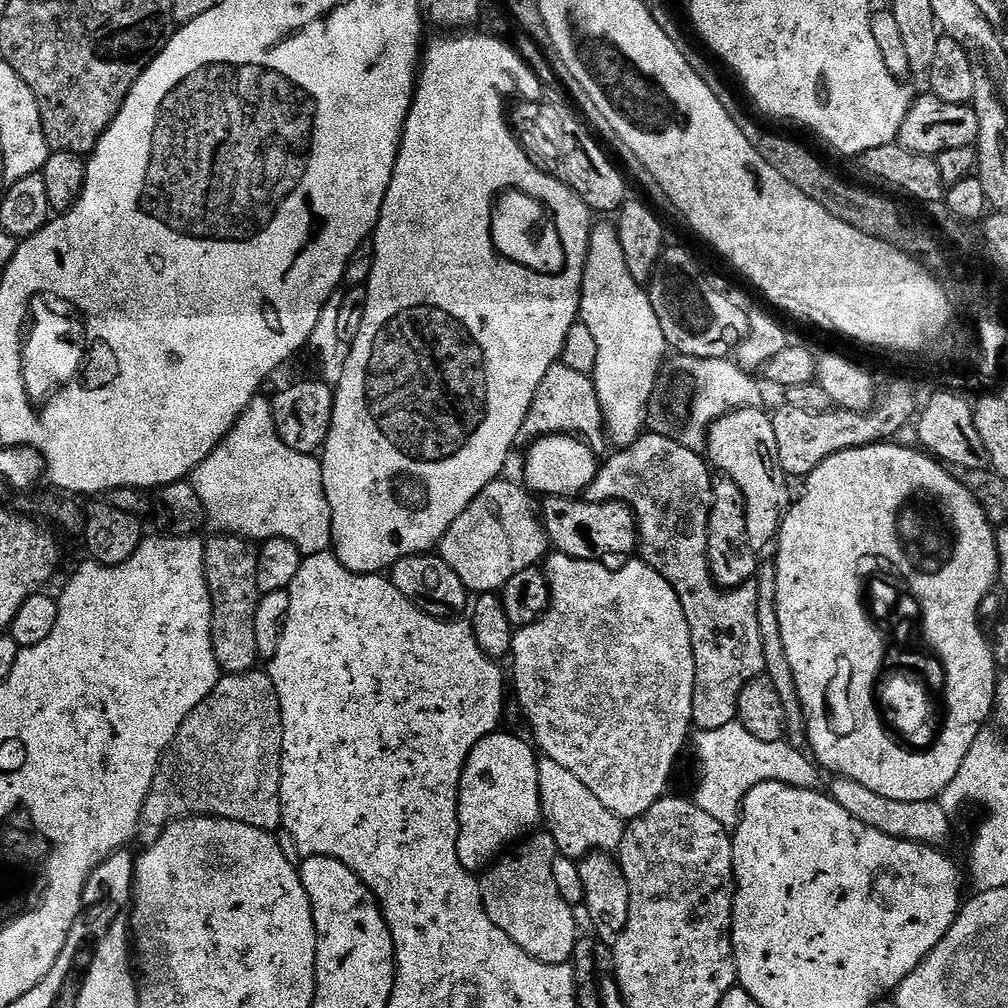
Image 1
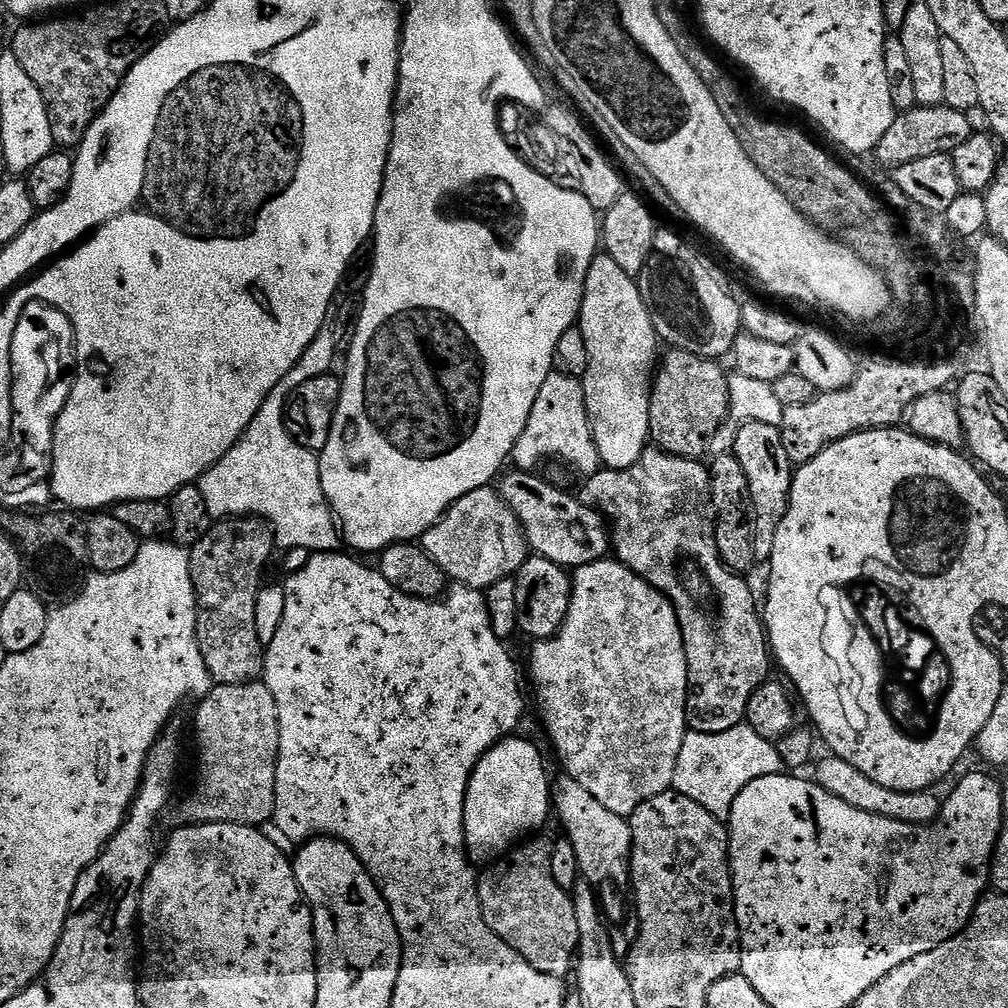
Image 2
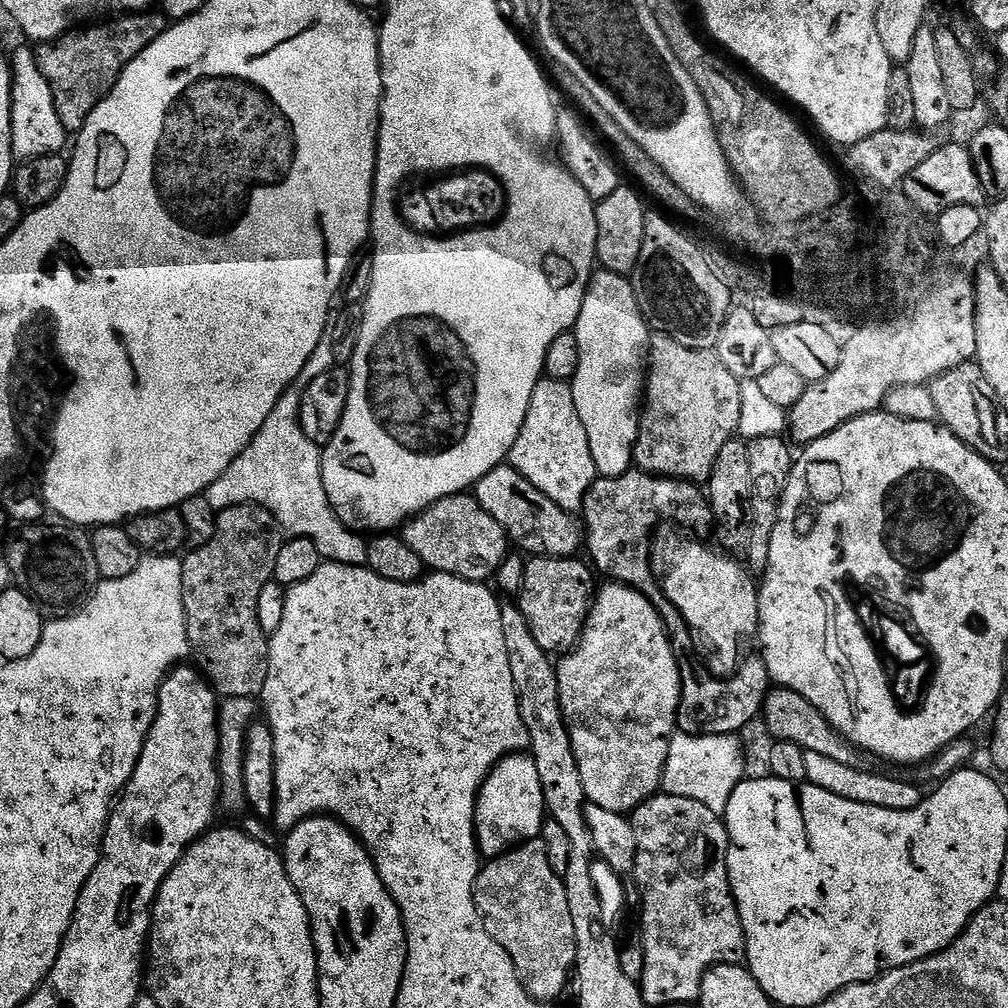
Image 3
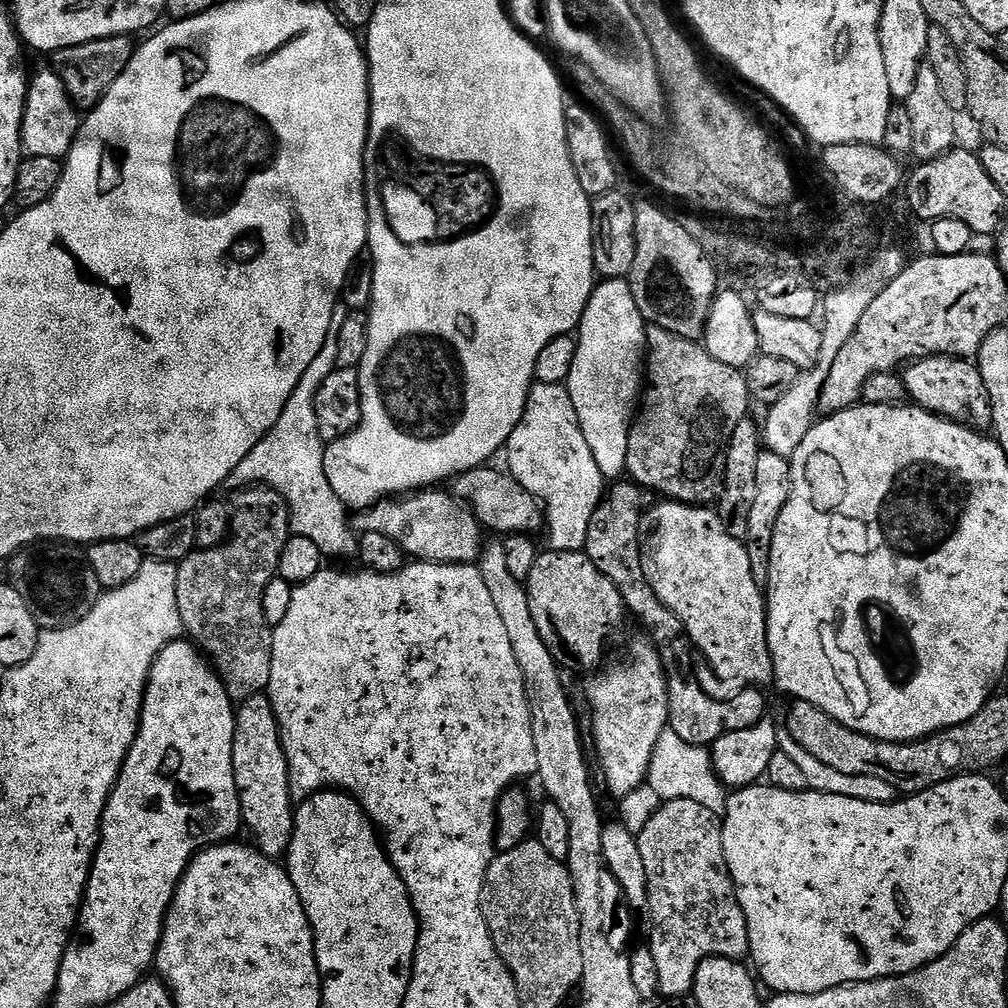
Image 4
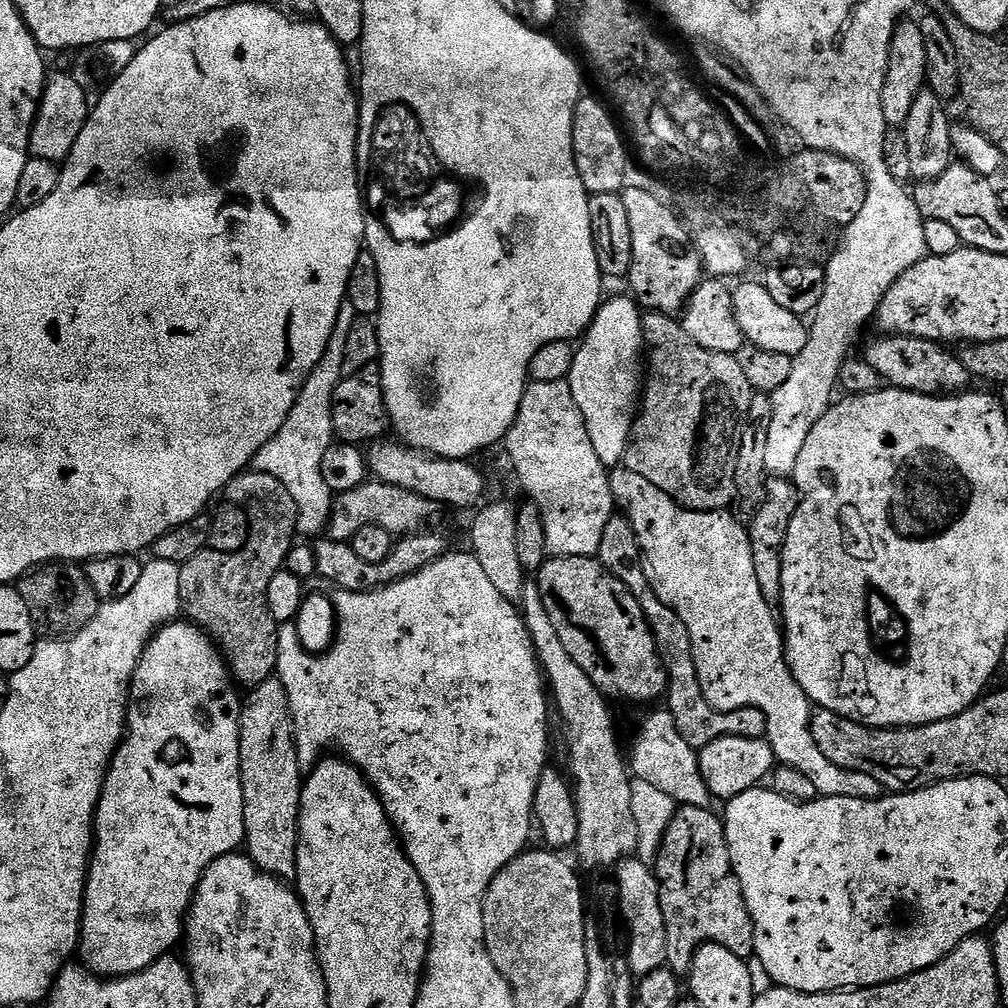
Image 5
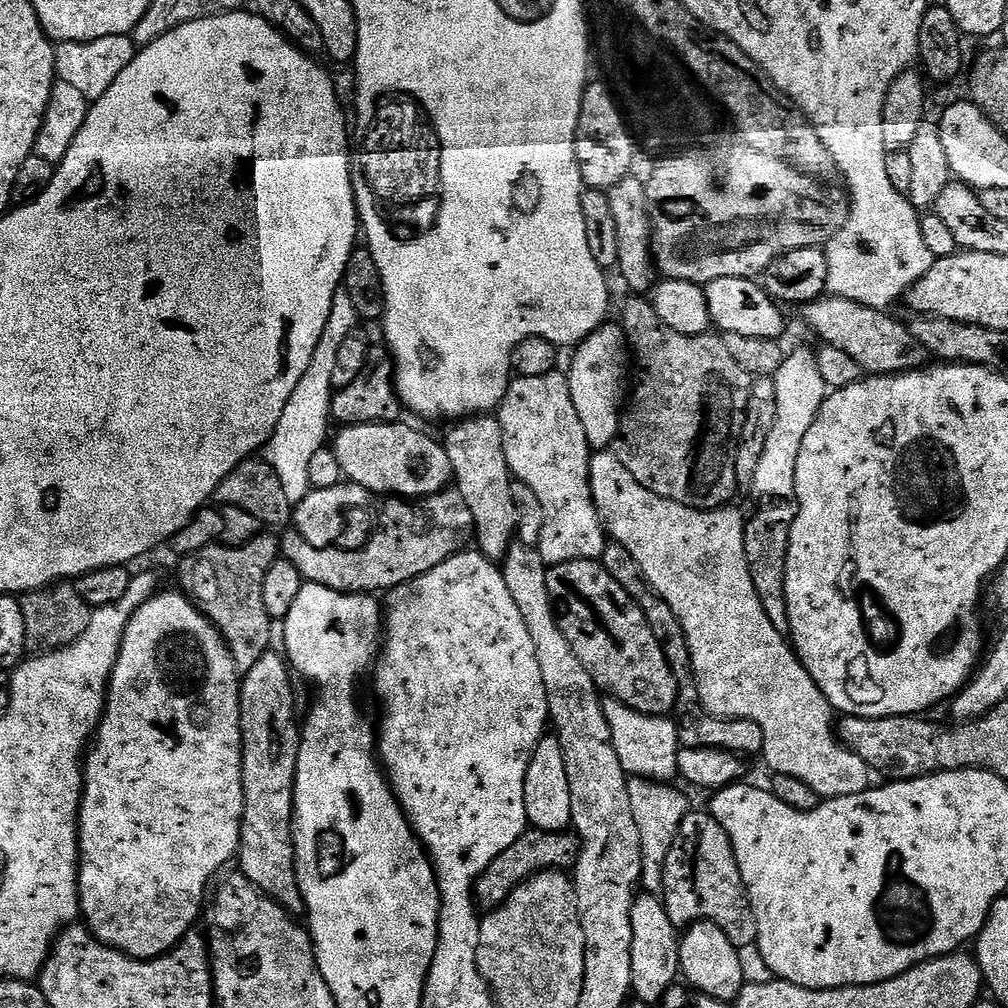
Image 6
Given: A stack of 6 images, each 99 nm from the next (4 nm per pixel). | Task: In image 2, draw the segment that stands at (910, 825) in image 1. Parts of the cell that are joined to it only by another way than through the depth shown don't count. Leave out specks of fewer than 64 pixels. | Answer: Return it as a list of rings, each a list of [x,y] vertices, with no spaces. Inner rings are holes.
[[[828,754],[820,765],[815,765],[814,779],[834,798],[842,798],[846,806],[854,806],[854,810],[866,810],[866,814],[878,814],[886,818],[901,820],[907,824],[931,824],[940,815],[941,797],[935,791],[927,792],[903,792],[902,790],[890,790],[886,786],[878,786],[878,782],[870,782],[862,770],[854,770],[850,762],[842,762],[842,758]]]

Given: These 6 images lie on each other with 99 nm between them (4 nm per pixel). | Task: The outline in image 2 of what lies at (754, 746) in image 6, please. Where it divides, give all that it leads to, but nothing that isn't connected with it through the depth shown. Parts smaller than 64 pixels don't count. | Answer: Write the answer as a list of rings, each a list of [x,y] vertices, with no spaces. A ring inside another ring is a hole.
[[[648,446],[638,458],[638,462],[634,462],[634,466],[608,466],[587,477],[583,483],[580,492],[578,491],[580,501],[609,521],[617,520],[620,523],[610,532],[610,544],[614,549],[615,559],[634,570],[638,578],[650,582],[650,586],[658,589],[674,606],[682,630],[682,642],[686,646],[689,729],[702,734],[718,734],[722,730],[730,730],[745,723],[748,703],[754,690],[758,690],[758,686],[762,686],[770,676],[768,634],[751,586],[744,581],[746,579],[741,573],[732,572],[719,558],[715,546],[716,517],[712,509],[709,469],[700,460],[678,458],[658,447]],[[684,560],[693,560],[700,567],[705,582],[712,587],[712,596],[716,599],[717,608],[713,616],[708,616],[706,609],[696,605],[691,590],[680,581],[684,576],[683,570],[680,569]]]

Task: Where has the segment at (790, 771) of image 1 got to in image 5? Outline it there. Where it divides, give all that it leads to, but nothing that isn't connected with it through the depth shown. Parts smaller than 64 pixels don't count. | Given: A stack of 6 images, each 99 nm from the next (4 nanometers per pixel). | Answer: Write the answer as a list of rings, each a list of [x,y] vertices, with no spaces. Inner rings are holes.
[[[666,710],[652,712],[644,720],[640,733],[636,736],[636,745],[630,752],[630,768],[635,779],[650,782],[650,786],[658,786],[662,794],[670,794],[677,805],[690,808],[711,809],[714,797],[708,791],[706,782],[699,772],[697,749],[692,748],[678,734],[674,718]]]

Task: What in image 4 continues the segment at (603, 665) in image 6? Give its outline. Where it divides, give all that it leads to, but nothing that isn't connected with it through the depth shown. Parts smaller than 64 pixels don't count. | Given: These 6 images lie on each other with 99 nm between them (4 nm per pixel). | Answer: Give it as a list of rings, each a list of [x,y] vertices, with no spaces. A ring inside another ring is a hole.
[[[544,550],[530,569],[526,587],[530,618],[534,618],[534,626],[538,626],[538,634],[557,665],[572,672],[595,673],[605,663],[604,651],[612,631],[626,617],[624,599],[614,582],[600,573],[585,551]]]

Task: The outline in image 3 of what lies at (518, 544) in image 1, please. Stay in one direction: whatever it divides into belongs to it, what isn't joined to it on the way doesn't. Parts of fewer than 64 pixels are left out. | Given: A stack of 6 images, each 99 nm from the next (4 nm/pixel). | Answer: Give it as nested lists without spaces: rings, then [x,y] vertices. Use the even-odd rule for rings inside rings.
[[[472,494],[449,496],[446,500],[439,500],[423,514],[403,525],[402,539],[406,542],[406,546],[414,550],[414,554],[418,554],[418,558],[422,558],[425,569],[454,574],[458,578],[467,580],[491,581],[502,566],[502,562],[510,555],[508,535],[504,533],[502,526],[498,526],[498,522],[494,522],[494,518],[482,508]]]

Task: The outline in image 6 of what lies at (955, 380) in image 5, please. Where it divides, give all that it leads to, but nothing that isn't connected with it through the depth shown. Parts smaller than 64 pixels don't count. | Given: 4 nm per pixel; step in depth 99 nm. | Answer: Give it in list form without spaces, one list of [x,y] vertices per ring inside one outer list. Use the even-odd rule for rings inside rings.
[[[825,294],[818,300],[803,305],[804,320],[812,332],[821,336],[824,344],[843,350],[858,362],[861,373],[874,376],[896,376],[899,372],[911,372],[925,367],[929,359],[927,350],[914,338],[907,323],[888,316],[887,311],[862,306],[841,296]]]

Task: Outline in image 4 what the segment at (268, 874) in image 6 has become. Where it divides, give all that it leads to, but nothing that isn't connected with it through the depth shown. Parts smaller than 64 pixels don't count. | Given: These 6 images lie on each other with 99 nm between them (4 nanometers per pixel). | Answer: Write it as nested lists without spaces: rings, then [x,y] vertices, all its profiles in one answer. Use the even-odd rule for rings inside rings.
[[[267,695],[252,696],[236,708],[234,782],[238,786],[240,819],[252,835],[256,851],[273,858],[287,857],[296,821],[294,793],[278,718]]]

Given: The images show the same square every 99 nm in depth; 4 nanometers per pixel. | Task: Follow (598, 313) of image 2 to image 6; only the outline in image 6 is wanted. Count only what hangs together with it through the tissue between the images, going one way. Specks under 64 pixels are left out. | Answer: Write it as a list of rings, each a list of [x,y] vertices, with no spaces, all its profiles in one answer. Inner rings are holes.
[[[605,322],[575,345],[576,357],[572,369],[567,369],[570,394],[574,398],[574,410],[582,418],[582,430],[586,430],[588,444],[594,450],[611,449],[612,441],[620,434],[620,418],[626,404],[624,379],[630,372],[630,349],[623,328],[616,322]]]

